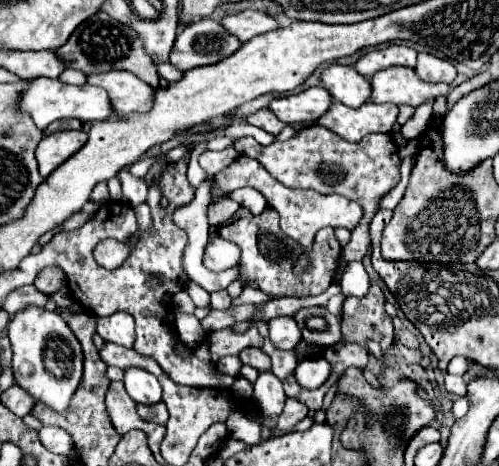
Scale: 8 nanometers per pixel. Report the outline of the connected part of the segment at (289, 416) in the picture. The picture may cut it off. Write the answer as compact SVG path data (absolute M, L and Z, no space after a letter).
M289 397L289 399L285 401L283 413L277 417L277 429L291 429L293 425L297 425L301 419L307 417L307 411L309 411L309 409L307 409L301 401Z

